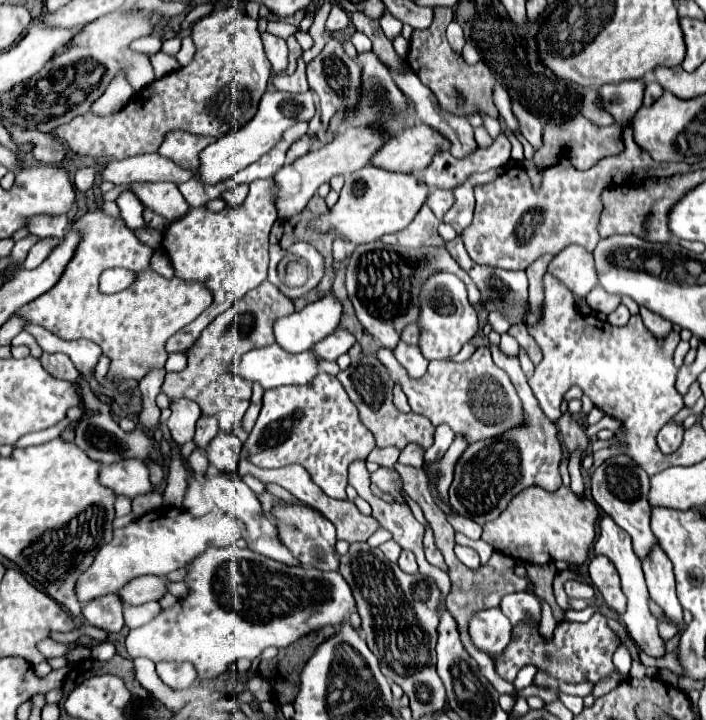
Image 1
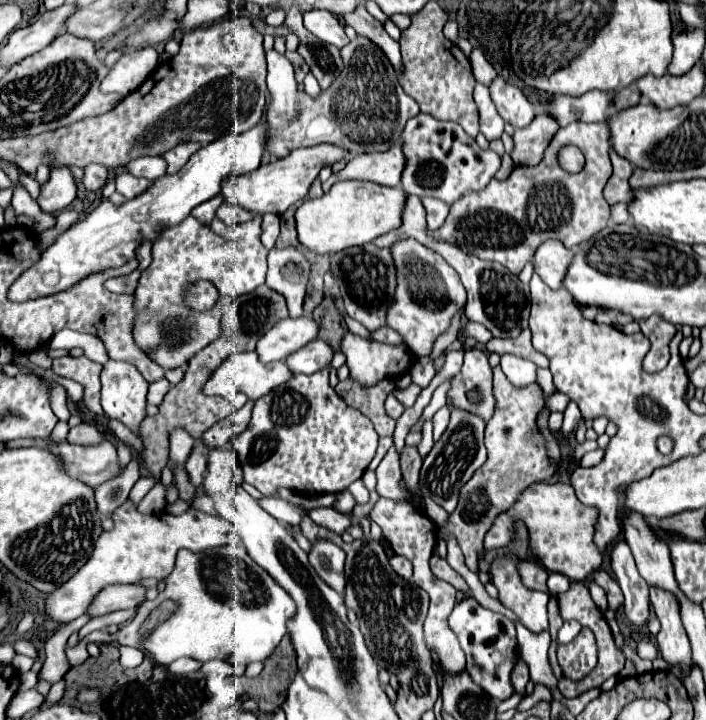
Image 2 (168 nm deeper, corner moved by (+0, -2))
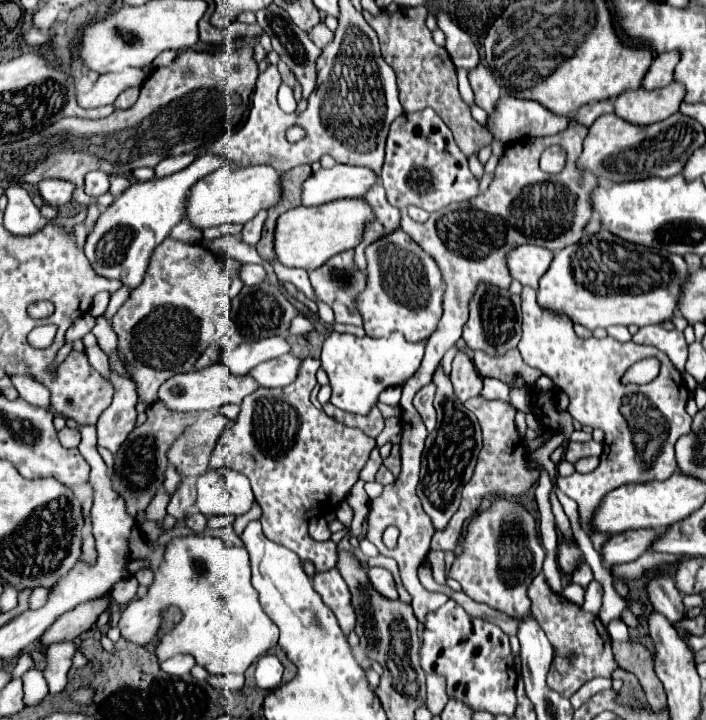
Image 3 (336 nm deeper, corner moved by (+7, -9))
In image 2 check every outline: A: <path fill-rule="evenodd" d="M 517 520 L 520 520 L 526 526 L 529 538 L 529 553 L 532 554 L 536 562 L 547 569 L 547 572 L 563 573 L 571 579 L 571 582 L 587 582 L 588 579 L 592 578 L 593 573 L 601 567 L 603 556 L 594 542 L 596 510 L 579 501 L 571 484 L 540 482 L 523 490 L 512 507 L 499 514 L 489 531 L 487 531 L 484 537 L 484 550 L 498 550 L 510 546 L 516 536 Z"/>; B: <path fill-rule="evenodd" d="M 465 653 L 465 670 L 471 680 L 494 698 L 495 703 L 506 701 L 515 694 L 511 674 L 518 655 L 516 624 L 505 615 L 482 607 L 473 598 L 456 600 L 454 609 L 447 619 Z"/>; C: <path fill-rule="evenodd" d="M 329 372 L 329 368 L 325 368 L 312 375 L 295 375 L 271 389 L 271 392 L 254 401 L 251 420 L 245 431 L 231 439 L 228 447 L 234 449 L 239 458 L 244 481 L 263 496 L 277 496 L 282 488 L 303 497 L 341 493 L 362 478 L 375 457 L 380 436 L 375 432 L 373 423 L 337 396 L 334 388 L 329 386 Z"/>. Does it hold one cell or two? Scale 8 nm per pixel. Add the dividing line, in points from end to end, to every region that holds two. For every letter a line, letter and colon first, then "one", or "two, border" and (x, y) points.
A: one
B: one
C: one

